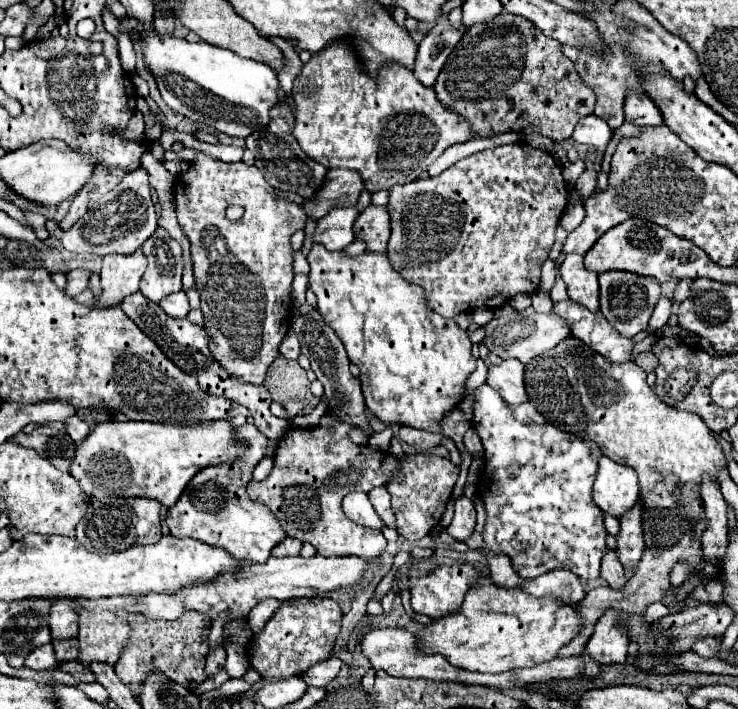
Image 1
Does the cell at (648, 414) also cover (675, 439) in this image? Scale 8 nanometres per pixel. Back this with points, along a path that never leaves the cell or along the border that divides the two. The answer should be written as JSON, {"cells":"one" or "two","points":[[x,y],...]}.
{"cells":"one","points":[[659,431]]}

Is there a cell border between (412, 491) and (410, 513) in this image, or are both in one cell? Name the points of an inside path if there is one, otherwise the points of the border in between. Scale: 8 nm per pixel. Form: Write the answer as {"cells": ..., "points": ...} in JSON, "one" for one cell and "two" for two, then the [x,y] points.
{"cells":"one","points":[[413,504]]}

